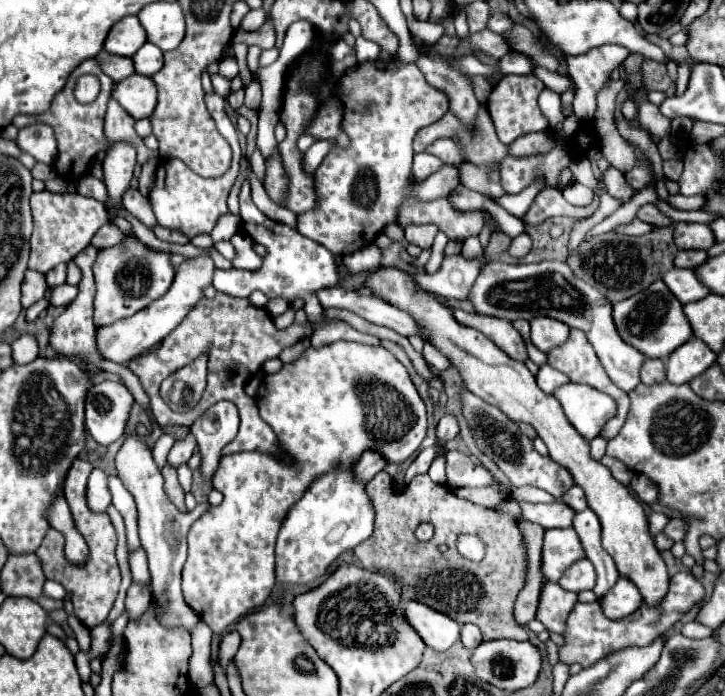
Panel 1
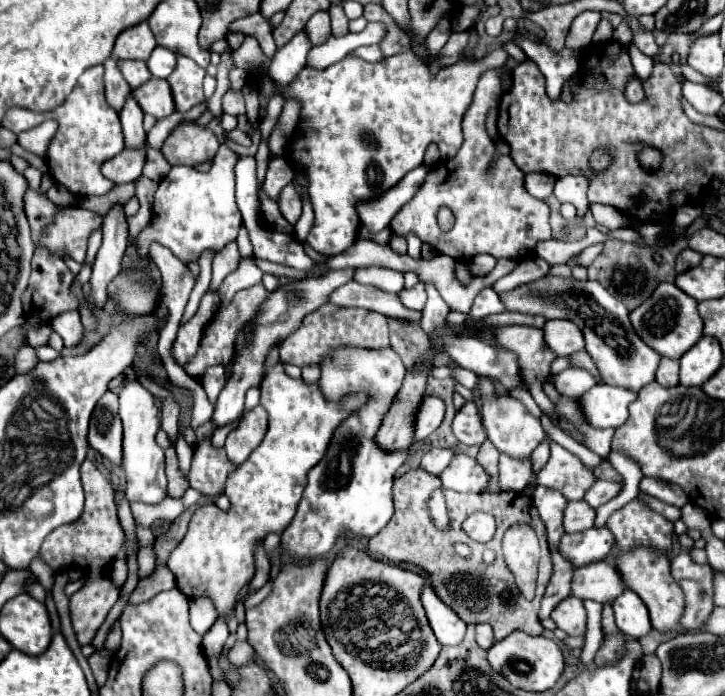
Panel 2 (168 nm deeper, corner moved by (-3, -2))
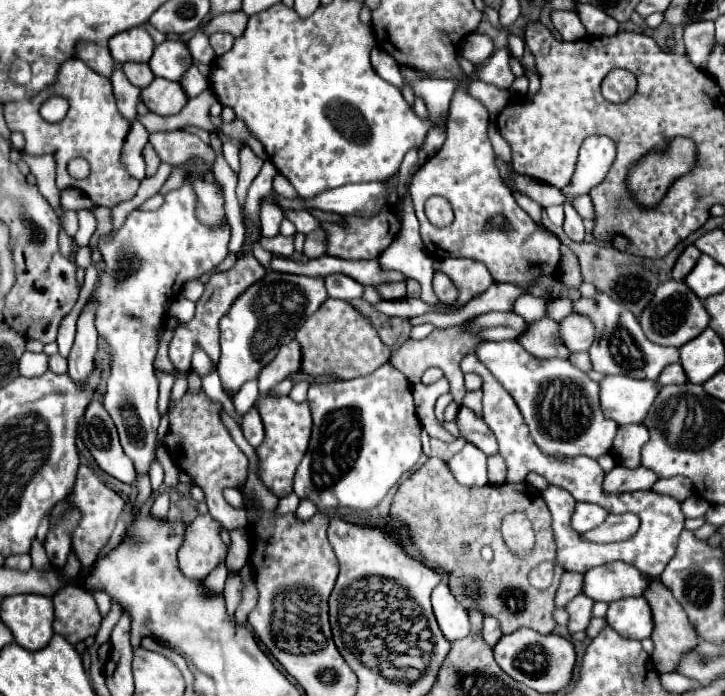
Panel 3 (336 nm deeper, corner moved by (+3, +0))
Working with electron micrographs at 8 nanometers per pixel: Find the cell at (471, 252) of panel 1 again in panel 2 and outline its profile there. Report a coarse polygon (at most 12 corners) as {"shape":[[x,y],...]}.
{"shape":[[482,289],[470,315],[474,321],[502,313],[506,307],[494,289]]}

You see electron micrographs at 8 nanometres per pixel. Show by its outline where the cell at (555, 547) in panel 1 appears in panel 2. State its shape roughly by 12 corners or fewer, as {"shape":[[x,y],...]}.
{"shape":[[608,527],[566,533],[560,551],[582,567],[604,559],[614,545]]}

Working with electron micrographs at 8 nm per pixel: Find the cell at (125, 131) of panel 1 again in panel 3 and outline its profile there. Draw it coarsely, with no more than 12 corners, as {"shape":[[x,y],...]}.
{"shape":[[80,43],[76,57],[110,79],[118,63],[106,45]]}

